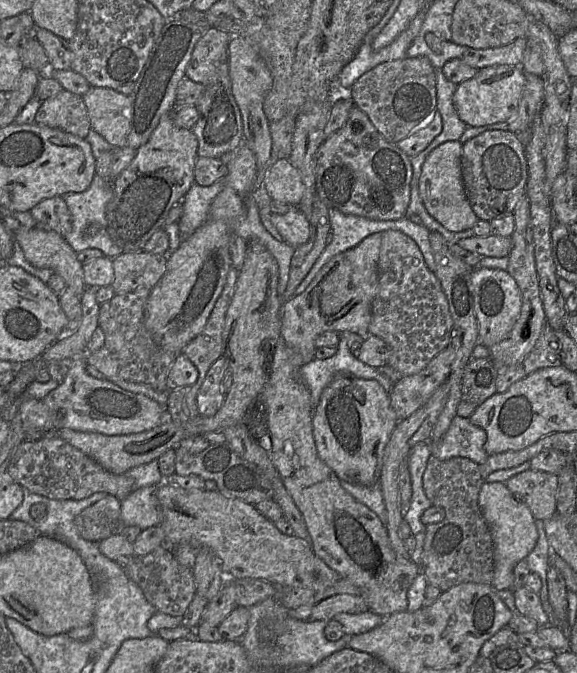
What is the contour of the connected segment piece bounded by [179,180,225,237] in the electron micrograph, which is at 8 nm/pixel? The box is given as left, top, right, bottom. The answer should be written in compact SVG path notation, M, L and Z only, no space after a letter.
M219 180L210 186L193 184L181 200L183 212L179 228L185 237L203 225L209 218L209 210L214 198L225 186L224 180Z

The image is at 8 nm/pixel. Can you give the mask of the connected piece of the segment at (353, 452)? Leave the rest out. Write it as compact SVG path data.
M336 374L313 412L318 455L340 481L364 486L379 483L384 450L398 422L389 393L376 380Z

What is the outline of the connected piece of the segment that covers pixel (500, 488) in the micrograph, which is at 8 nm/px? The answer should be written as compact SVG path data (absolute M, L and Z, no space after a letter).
M484 482L479 493L478 502L493 540L494 576L491 585L496 591L511 590L514 582L515 566L532 552L537 543L536 519L525 504L515 499L505 483Z

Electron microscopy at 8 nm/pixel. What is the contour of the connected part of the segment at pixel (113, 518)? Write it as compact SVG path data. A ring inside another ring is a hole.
M107 495L83 510L74 520L79 535L88 541L101 542L116 534L121 523L121 501Z

